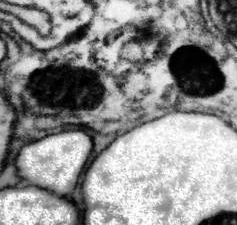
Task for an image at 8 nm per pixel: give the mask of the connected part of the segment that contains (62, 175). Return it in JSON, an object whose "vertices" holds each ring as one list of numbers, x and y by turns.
{"vertices":[[68,129,56,135,48,135,44,139,32,141,30,145,24,145,22,151,18,153,18,159,16,159,18,175,24,179,24,183,30,183,30,185,48,189,56,195,68,197,80,179,82,169,86,167,90,159,92,147,94,147,92,137,82,129]]}

